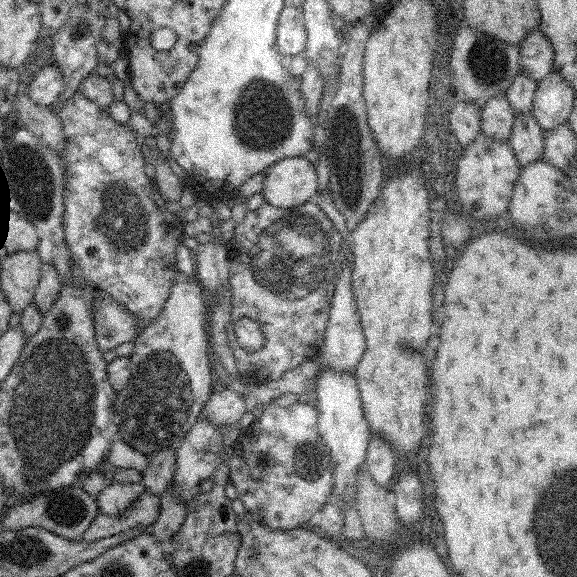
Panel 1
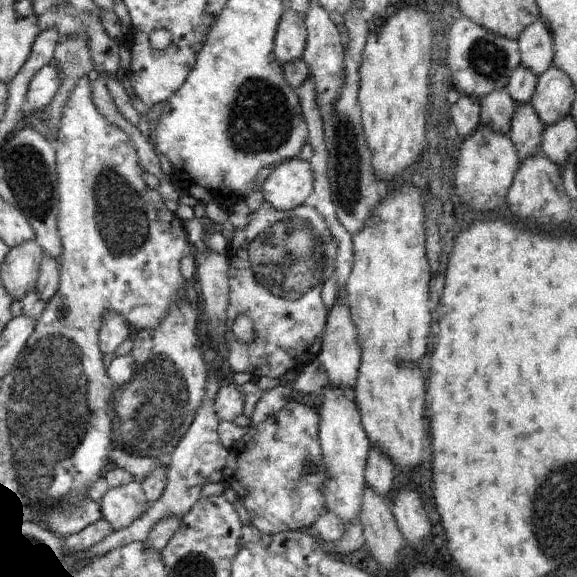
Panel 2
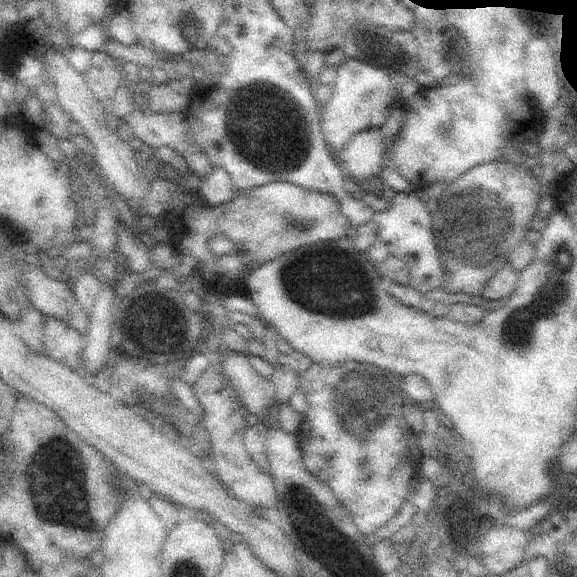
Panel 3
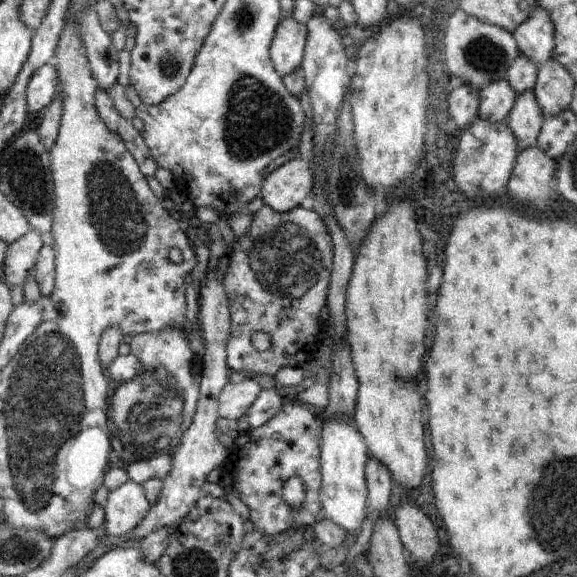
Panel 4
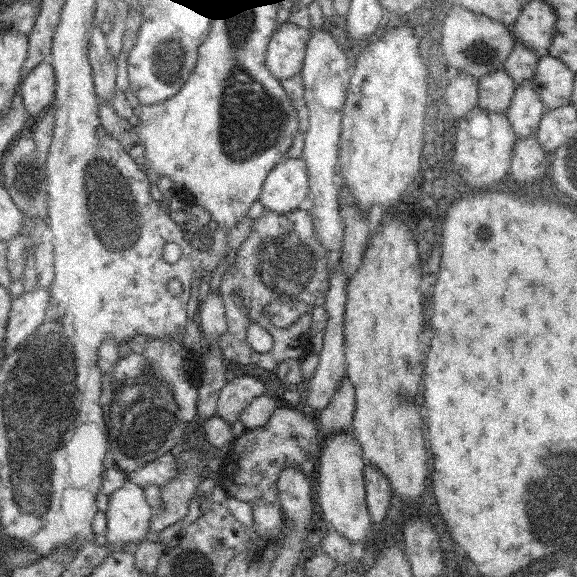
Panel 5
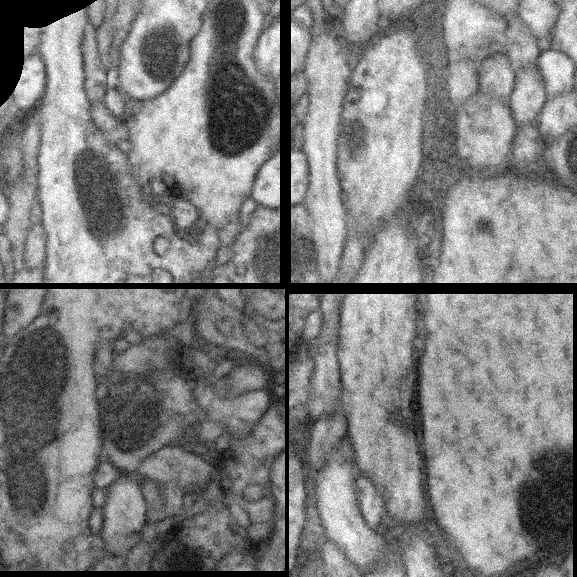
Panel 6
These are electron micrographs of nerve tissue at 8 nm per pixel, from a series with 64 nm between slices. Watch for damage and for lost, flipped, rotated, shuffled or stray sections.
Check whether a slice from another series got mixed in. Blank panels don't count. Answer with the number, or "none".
3

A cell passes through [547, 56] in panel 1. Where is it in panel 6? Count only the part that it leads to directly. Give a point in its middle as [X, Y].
[540, 8]

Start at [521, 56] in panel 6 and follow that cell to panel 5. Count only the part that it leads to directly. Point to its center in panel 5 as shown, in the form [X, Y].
[522, 67]

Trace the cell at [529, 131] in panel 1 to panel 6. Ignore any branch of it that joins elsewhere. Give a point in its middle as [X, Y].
[529, 95]

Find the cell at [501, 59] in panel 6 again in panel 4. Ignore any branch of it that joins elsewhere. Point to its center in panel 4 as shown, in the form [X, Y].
[497, 98]

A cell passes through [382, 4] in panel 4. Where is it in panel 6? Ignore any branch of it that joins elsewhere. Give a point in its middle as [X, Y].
[361, 18]

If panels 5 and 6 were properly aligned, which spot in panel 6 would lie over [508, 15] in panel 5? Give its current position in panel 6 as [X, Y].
[510, 9]

